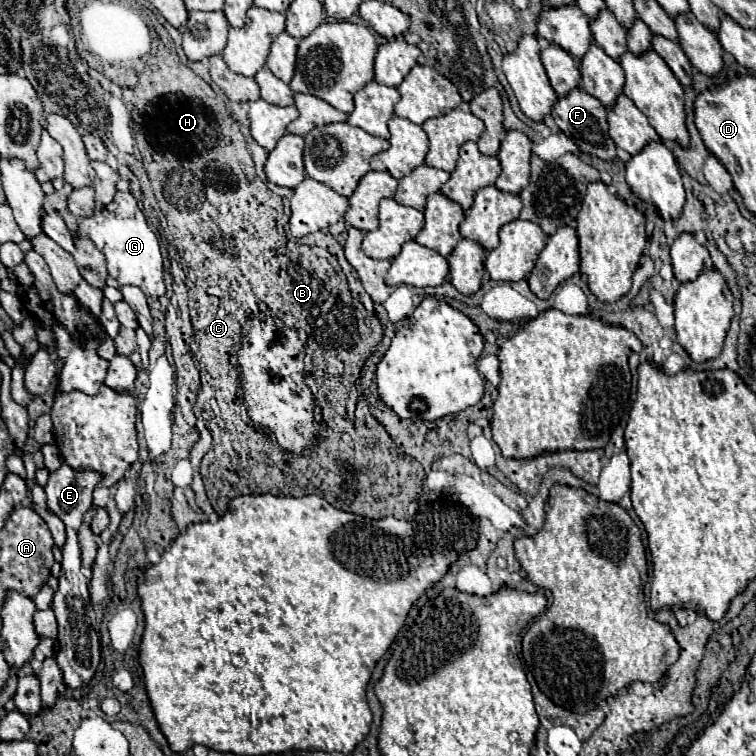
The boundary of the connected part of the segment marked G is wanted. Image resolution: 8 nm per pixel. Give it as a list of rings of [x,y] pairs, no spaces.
[[[118,192],[114,200],[98,214],[84,218],[78,230],[88,236],[98,250],[106,256],[108,274],[122,286],[134,284],[142,288],[146,296],[162,296],[164,280],[162,280],[162,254],[156,234],[148,228],[142,210],[138,208],[136,198],[130,192]]]

